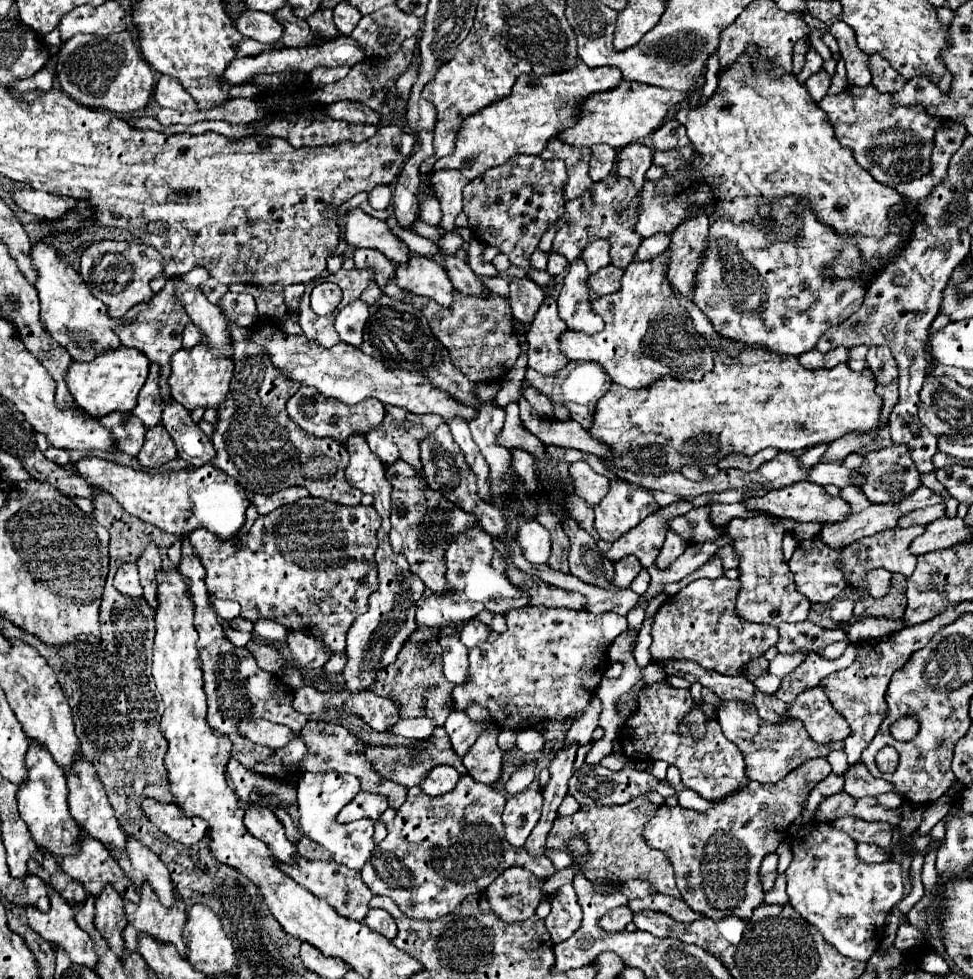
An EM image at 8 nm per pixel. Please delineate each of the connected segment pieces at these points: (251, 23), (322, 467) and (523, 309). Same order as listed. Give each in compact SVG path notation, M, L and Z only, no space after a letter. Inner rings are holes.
M245 9L241 13L241 19L237 19L237 29L239 29L239 21L241 21L241 33L249 39L255 39L265 45L281 41L283 27L281 23L277 23L277 19L271 13Z
M229 323L229 331L235 349L235 375L229 395L217 411L219 419L211 437L217 451L213 465L235 477L241 487L251 493L269 495L291 485L301 485L311 497L341 505L361 503L363 491L351 487L345 479L345 469L349 465L347 449L335 439L317 439L301 431L301 427L289 419L285 403L301 385L275 369L265 349L249 343L251 329Z
M521 277L521 279L513 279L509 283L511 287L511 307L513 307L513 317L523 321L523 323L531 323L533 321L533 315L535 311L539 309L541 301L543 301L543 289L527 279L527 277Z

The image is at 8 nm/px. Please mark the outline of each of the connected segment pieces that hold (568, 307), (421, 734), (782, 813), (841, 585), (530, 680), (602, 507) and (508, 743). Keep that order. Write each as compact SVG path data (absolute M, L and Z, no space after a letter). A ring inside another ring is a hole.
M581 257L569 263L569 271L563 279L563 287L559 293L559 315L573 331L597 333L603 329L603 319L595 315L589 307L589 287L587 287L587 267Z
M415 717L415 719L401 719L397 725L393 725L389 731L405 737L405 739L417 739L417 741L425 741L429 739L429 735L433 735L435 731L435 723L433 719L425 719L425 717Z
M817 757L805 761L779 783L747 783L745 789L715 803L709 813L663 805L645 825L643 837L651 847L667 853L675 869L677 889L693 911L711 919L729 915L749 919L765 897L757 875L763 857L773 853L785 839L785 833L803 809L805 797L829 773L831 765Z
M813 537L813 539L805 539L797 545L793 557L789 559L789 567L795 575L795 585L797 591L803 593L811 603L831 603L833 599L837 599L845 589L845 575L841 569L837 569L837 557L841 555L841 549L831 549L825 547L825 543L821 543L821 537Z
M521 607L507 611L507 631L489 645L479 645L469 651L467 683L453 689L453 701L457 709L465 709L471 703L485 707L501 729L525 729L535 727L547 717L563 719L575 711L585 711L591 701L603 671L607 667L609 645L627 629L627 619L614 612L600 615L588 611L574 611L565 607Z
M611 481L609 493L595 507L595 529L603 541L613 543L657 509L651 491Z
M499 731L499 737L497 737L497 743L503 751L511 751L515 747L515 739L517 739L517 731Z

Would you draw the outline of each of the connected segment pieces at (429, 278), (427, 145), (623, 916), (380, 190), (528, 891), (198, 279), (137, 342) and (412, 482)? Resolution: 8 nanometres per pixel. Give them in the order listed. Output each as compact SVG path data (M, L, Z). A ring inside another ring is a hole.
M411 255L407 263L397 265L395 281L405 291L429 297L443 307L451 305L453 285L445 269L439 263L431 261L429 257Z
M419 131L417 133L417 153L415 155L411 155L411 157L415 157L419 163L425 159L425 157L429 157L429 155L433 155L433 133L431 131Z
M623 905L607 911L603 917L601 917L601 927L607 929L607 931L621 931L625 929L626 925L633 919L633 912L628 906Z
M389 185L375 187L369 195L369 203L373 209L387 209L389 201L391 201L391 187Z
M509 867L487 887L491 909L507 923L529 919L545 899L543 883L523 867Z
M196 267L182 276L182 280L193 286L200 286L210 277L208 271L203 267Z
M167 277L165 287L149 303L143 303L143 307L133 307L133 309L123 317L123 321L129 321L129 323L117 327L117 335L125 347L139 349L141 353L149 357L151 363L157 363L161 367L161 387L159 387L161 401L169 403L173 401L173 397L169 395L169 383L167 383L167 377L171 371L169 359L181 347L181 331L191 321L189 315L185 315L185 309L181 307L181 303L173 299L173 277ZM133 309L137 309L139 313L133 315Z
M391 463L387 465L387 479L393 487L391 491L391 531L389 541L395 553L403 553L409 561L409 567L429 591L435 595L453 595L445 579L445 547L453 541L453 535L481 529L481 523L475 513L461 509L457 503L451 503L439 491L427 487L423 475L419 475L409 463Z

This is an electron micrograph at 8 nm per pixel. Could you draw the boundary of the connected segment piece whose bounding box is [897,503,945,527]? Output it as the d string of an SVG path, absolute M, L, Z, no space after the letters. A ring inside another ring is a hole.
M937 503L937 505L931 505L931 507L923 507L923 509L917 509L917 511L911 511L909 515L901 517L897 521L897 527L909 527L909 525L927 525L939 517L945 517L945 505L943 503Z

